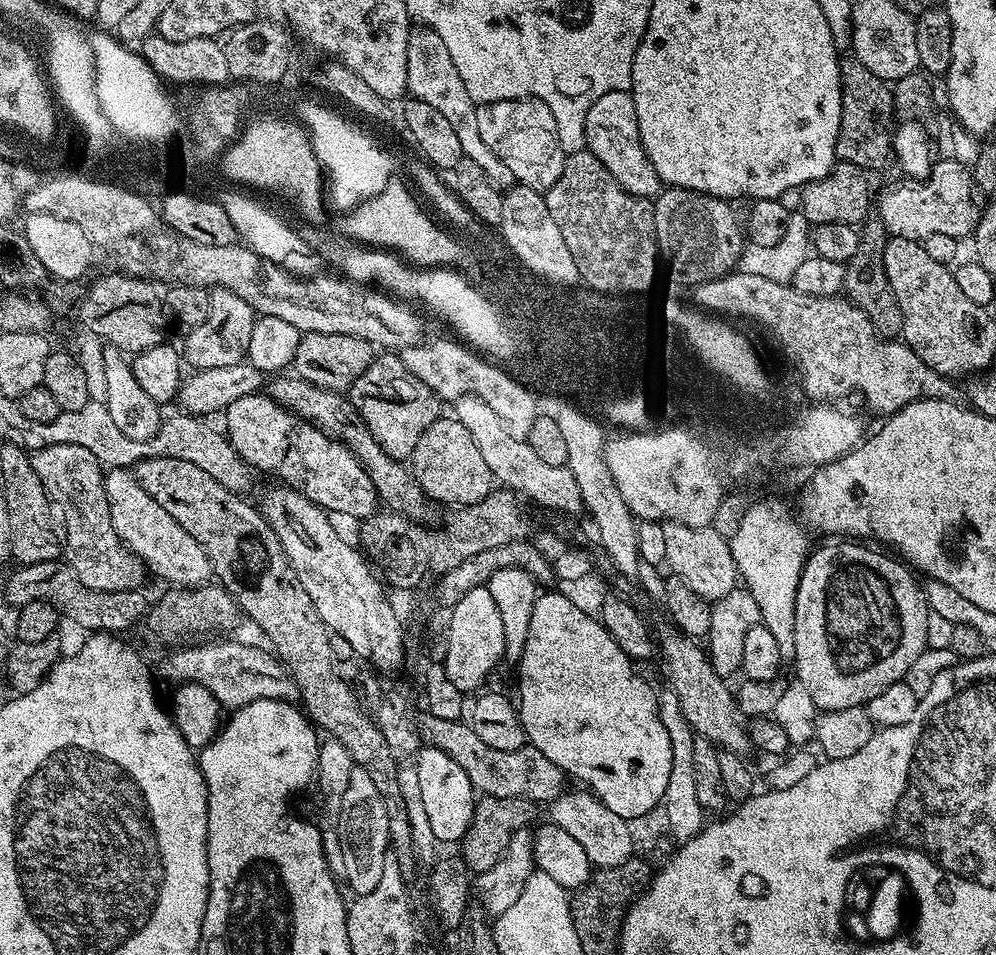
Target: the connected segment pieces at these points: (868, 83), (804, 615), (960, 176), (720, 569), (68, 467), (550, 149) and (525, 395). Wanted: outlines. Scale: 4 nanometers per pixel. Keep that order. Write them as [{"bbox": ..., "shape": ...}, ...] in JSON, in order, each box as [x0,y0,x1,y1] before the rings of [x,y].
[{"bbox":[836,58,893,170],"shape":[[[854,58],[841,59],[840,85],[842,118],[836,139],[836,159],[845,164],[856,164],[865,170],[880,168],[893,155],[893,89],[885,81],[870,74],[870,70],[866,70],[866,66]]]},{"bbox":[790,542,928,712],"shape":[[[860,542],[848,543],[852,544],[828,544],[817,552],[815,549],[804,563],[802,578],[798,582],[790,645],[791,651],[796,651],[795,679],[806,686],[820,712],[866,706],[878,698],[886,686],[901,683],[910,666],[914,666],[918,654],[928,647],[928,603],[908,565],[875,547]]]},{"bbox":[878,159,980,242],"shape":[[[937,159],[924,180],[903,182],[881,198],[878,219],[884,224],[889,237],[901,236],[922,242],[930,238],[930,234],[963,238],[971,237],[977,231],[976,223],[980,220],[980,208],[976,205],[978,189],[972,182],[969,165],[964,165],[961,160]]]},{"bbox":[663,522,738,602],"shape":[[[671,522],[663,525],[666,536],[666,564],[671,575],[682,578],[694,594],[698,594],[703,600],[715,602],[718,598],[726,598],[730,590],[738,586],[738,573],[732,545],[716,526],[707,528],[691,528],[685,524],[673,524]]]},{"bbox":[30,444,146,592],"shape":[[[51,444],[45,448],[37,448],[31,453],[30,459],[34,474],[42,478],[42,486],[50,502],[50,518],[60,539],[63,563],[76,575],[78,582],[82,582],[82,586],[92,592],[127,592],[139,589],[144,576],[146,577],[146,569],[143,562],[129,552],[128,547],[118,538],[110,492],[106,487],[106,472],[100,460],[94,458],[90,450],[73,444]]]},{"bbox":[477,100,566,192],"shape":[[[503,100],[502,102],[490,102],[477,107],[478,130],[482,134],[482,142],[502,158],[502,166],[510,169],[514,174],[517,184],[525,184],[539,192],[547,192],[558,178],[562,178],[562,166],[566,153],[562,150],[562,142],[558,142],[558,126],[554,126],[554,114],[550,114],[550,106],[541,100]]]},{"bbox":[402,340,538,441],"shape":[[[436,340],[433,344],[421,342],[403,349],[402,359],[410,374],[426,382],[426,386],[430,386],[430,390],[434,390],[444,402],[455,402],[463,396],[477,396],[498,413],[498,418],[514,438],[527,441],[538,415],[537,393],[521,383],[515,375],[507,376],[503,367],[489,362],[463,343],[452,340]]]}]

